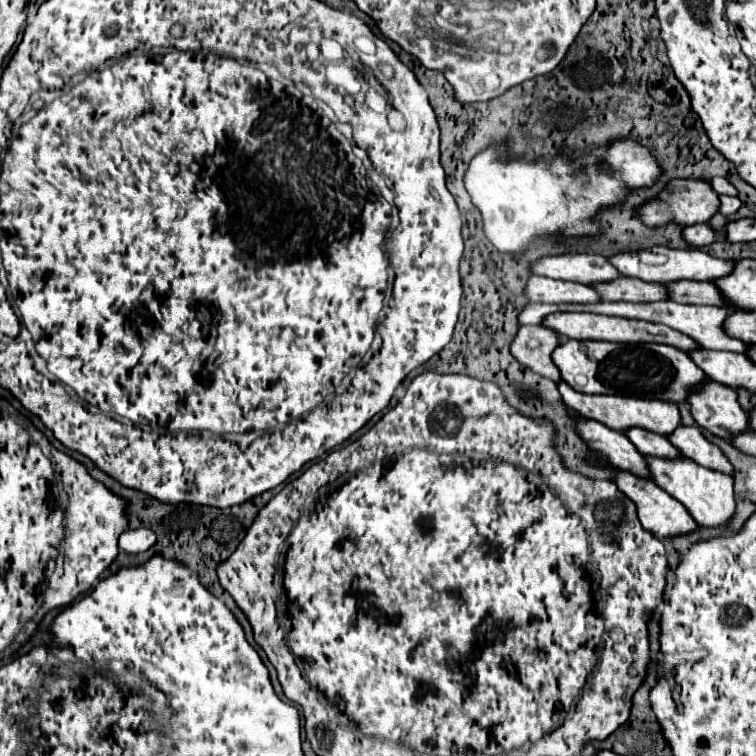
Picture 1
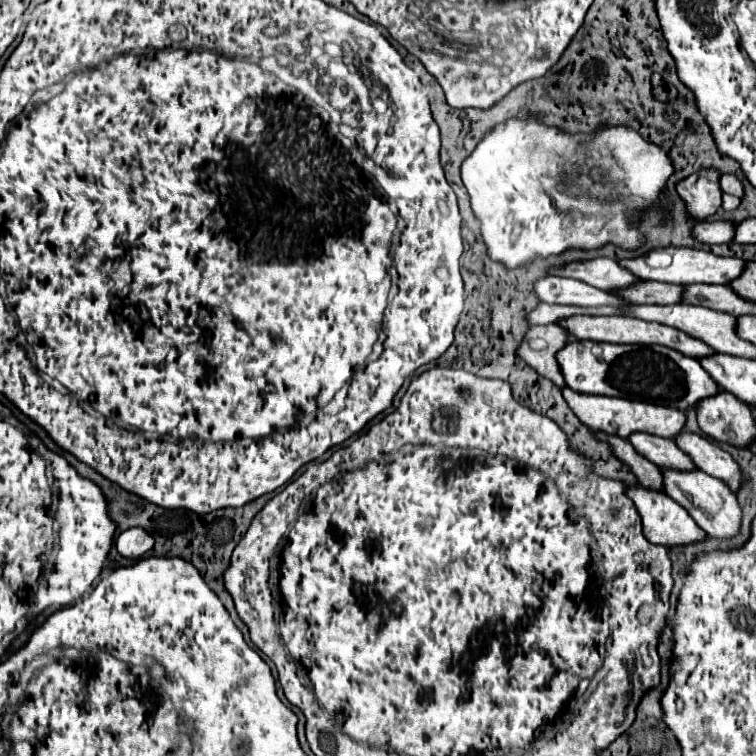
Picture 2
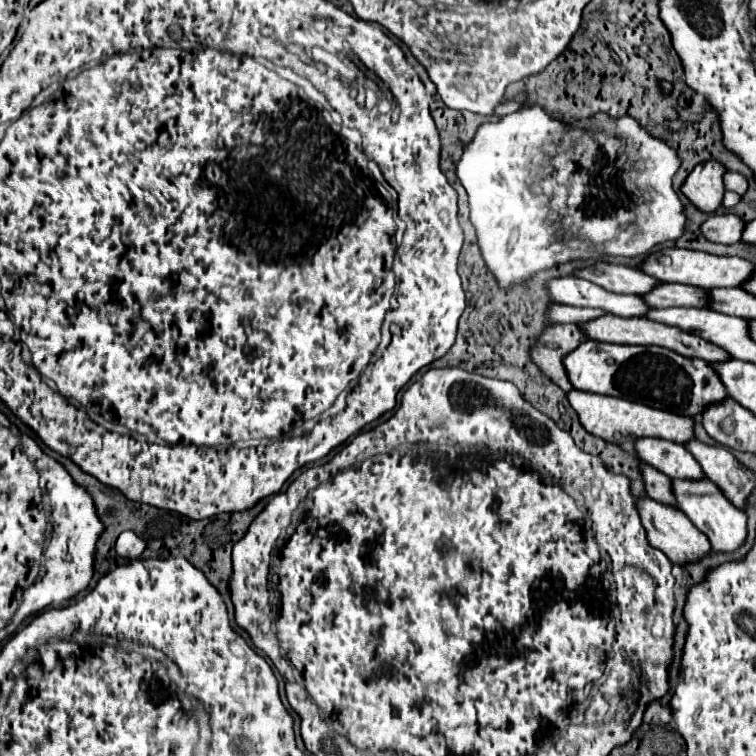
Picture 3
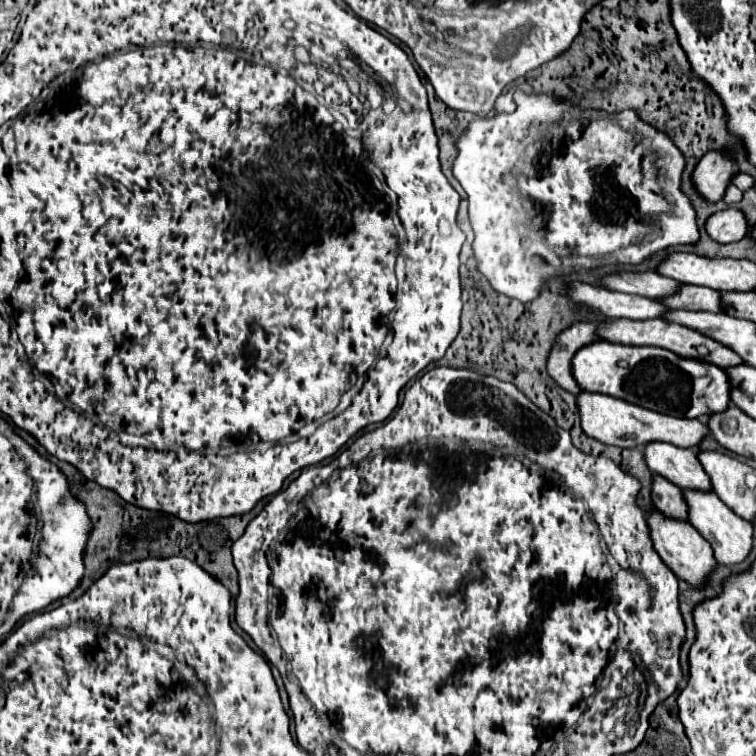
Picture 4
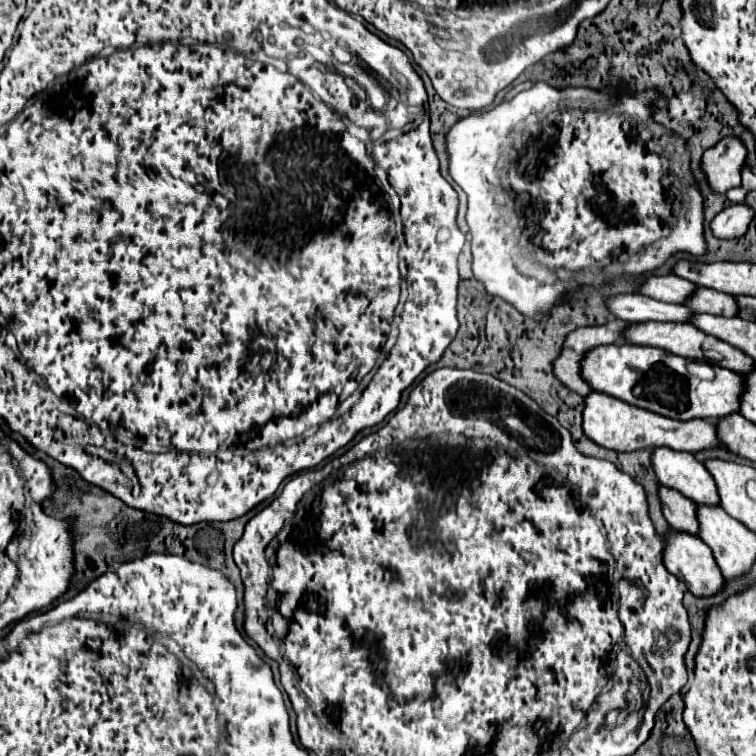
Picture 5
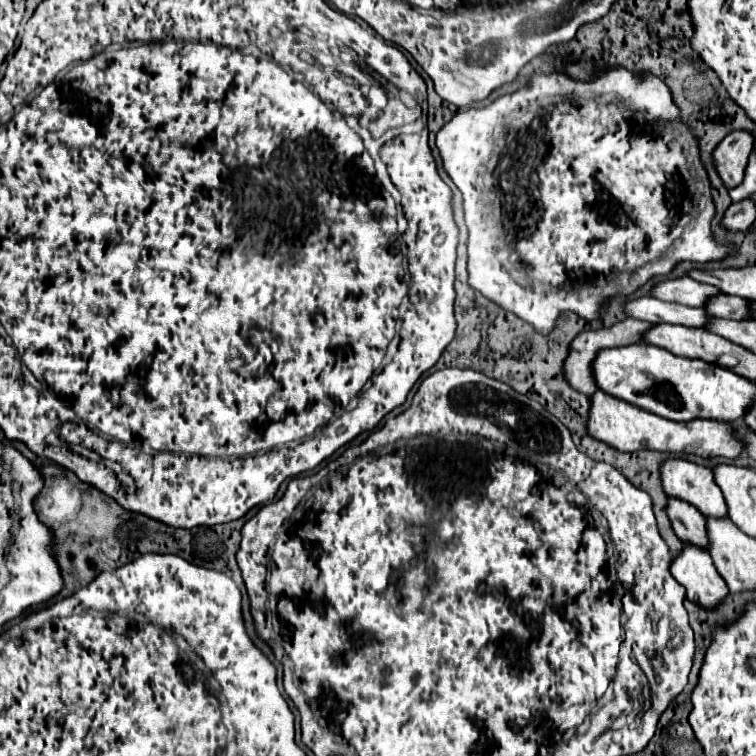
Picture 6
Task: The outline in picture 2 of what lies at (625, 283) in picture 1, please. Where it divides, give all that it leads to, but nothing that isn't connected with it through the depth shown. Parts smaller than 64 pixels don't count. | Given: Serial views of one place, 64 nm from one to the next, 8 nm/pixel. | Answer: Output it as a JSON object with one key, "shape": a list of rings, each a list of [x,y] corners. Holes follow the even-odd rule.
{"shape":[[[642,282],[642,284],[636,284],[616,294],[624,296],[624,300],[632,304],[662,304],[664,306],[664,304],[682,302],[684,286],[664,284],[664,282]]]}

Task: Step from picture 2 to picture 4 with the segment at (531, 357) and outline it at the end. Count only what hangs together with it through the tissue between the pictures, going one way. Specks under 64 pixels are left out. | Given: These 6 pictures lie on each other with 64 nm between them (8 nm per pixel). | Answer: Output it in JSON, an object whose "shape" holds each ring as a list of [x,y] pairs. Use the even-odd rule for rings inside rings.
{"shape":[[[574,324],[572,328],[558,334],[556,344],[548,358],[548,374],[568,392],[576,394],[582,392],[582,388],[576,384],[572,376],[572,356],[580,348],[588,346],[590,342],[602,340],[598,336],[598,324]]]}

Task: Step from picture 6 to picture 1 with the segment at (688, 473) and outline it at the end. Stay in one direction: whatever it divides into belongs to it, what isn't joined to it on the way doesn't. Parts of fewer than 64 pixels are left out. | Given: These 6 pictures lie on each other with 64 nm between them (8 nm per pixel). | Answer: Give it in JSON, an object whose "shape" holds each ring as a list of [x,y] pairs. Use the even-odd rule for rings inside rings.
{"shape":[[[630,428],[626,436],[630,438],[632,444],[636,444],[638,452],[644,456],[660,456],[660,458],[680,458],[682,456],[678,448],[674,448],[666,436],[660,436],[648,430],[640,430],[640,428]]]}

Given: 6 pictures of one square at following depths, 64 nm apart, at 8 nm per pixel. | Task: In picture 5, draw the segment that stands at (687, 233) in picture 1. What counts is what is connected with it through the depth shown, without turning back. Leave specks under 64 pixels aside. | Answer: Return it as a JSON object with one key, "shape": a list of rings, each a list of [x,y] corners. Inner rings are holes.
{"shape":[[[730,204],[712,220],[712,232],[718,238],[738,238],[744,236],[754,218],[752,208],[746,204]]]}

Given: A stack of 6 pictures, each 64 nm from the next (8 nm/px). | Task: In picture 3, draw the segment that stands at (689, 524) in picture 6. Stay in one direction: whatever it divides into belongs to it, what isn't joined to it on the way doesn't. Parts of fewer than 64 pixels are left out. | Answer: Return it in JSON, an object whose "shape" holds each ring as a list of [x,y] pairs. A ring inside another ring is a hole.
{"shape":[[[642,464],[642,476],[646,484],[646,494],[652,500],[664,502],[668,506],[676,506],[676,498],[672,492],[672,480],[668,476],[664,476],[662,472],[656,472],[656,468],[648,464]]]}

